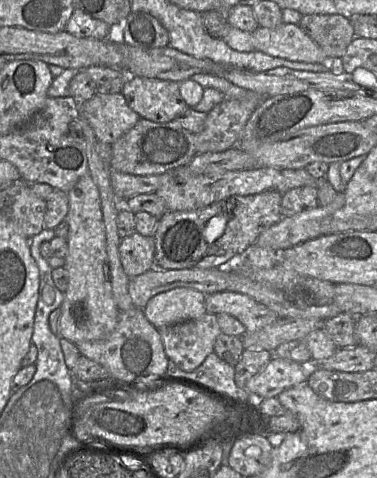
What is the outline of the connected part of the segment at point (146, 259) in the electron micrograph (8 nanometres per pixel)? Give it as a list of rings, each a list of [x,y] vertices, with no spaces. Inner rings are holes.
[[[135,232],[122,238],[119,244],[119,254],[123,270],[130,278],[156,268],[153,237]]]

